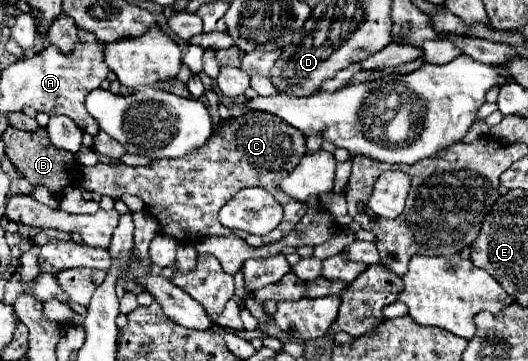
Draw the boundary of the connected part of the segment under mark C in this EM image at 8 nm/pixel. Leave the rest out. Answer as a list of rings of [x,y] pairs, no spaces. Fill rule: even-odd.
[[[248,112],[236,120],[232,120],[230,124],[222,124],[222,134],[216,134],[212,136],[202,148],[196,148],[194,152],[190,152],[188,156],[182,156],[182,158],[172,158],[172,160],[156,160],[152,166],[138,166],[138,168],[132,168],[132,166],[126,166],[126,164],[120,164],[120,166],[110,166],[110,164],[102,164],[98,162],[96,166],[86,166],[82,168],[82,178],[80,178],[80,186],[84,190],[90,190],[90,192],[100,192],[104,196],[112,196],[112,198],[118,198],[122,194],[134,194],[138,198],[144,200],[146,204],[146,212],[152,214],[160,226],[162,226],[162,232],[164,234],[170,234],[174,236],[176,240],[184,242],[184,244],[190,244],[190,242],[196,242],[200,238],[206,238],[206,236],[230,236],[230,234],[236,234],[240,238],[244,238],[250,246],[258,248],[258,246],[264,246],[264,244],[270,244],[270,242],[278,242],[282,240],[286,234],[290,234],[294,230],[294,226],[300,222],[300,218],[304,216],[306,212],[306,206],[300,204],[300,202],[294,202],[292,198],[286,198],[284,194],[280,194],[278,190],[278,184],[284,176],[288,176],[300,162],[300,158],[306,154],[306,136],[300,134],[300,130],[288,126],[284,120],[280,118],[274,118],[272,114],[266,114],[266,112]],[[248,186],[262,186],[264,190],[268,190],[284,208],[284,218],[282,222],[278,224],[276,230],[272,230],[270,234],[266,236],[254,236],[254,234],[248,234],[248,232],[240,232],[240,230],[228,230],[220,224],[218,220],[218,210],[242,188],[248,188]]]

